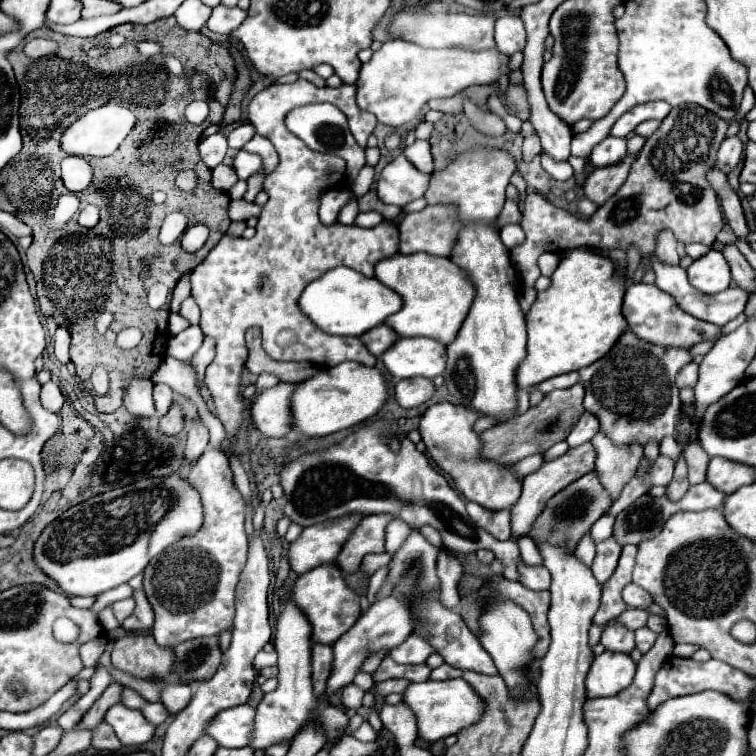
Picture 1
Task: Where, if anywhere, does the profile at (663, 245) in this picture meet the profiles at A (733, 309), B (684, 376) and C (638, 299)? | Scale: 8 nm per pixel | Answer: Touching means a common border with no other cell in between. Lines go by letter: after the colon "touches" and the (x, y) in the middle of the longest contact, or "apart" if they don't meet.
A: touches (664, 263)
B: apart
C: apart

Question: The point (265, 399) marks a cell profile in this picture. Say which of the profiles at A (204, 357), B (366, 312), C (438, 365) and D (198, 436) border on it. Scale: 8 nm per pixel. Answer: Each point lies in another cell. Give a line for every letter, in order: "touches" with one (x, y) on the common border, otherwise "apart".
A: apart
B: apart
C: apart
D: apart

